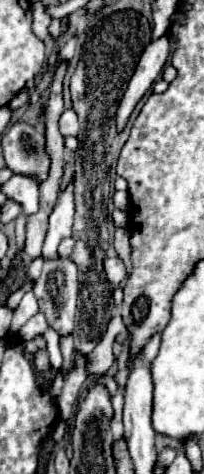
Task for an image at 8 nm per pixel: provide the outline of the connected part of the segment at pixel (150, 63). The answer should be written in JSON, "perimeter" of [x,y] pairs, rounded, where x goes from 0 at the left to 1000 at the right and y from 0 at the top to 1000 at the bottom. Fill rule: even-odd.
{"perimeter":[[[819,65],[799,78],[760,82],[750,91],[721,95],[721,103],[701,108],[672,146],[632,171],[632,184],[583,217],[583,234],[574,234],[574,276],[593,276],[652,234],[652,226],[672,222],[672,213],[711,200],[711,192],[760,175],[760,167],[789,158],[809,129],[838,112],[838,65]]]}

